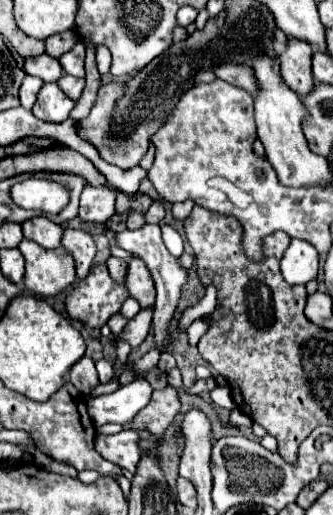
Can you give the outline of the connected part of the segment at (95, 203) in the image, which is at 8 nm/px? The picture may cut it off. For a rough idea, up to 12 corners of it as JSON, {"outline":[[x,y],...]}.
{"outline":[[86,184],[80,218],[104,224],[114,216],[116,194]]}

